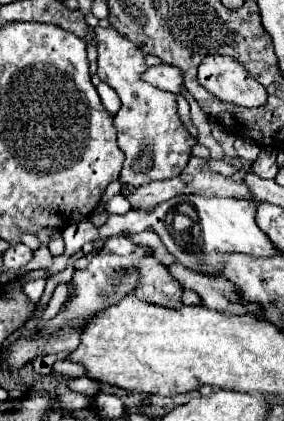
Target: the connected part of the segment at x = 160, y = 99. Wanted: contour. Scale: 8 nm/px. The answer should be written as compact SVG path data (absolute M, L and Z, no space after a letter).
M97 26L93 32L97 38L99 52L97 74L121 98L121 108L113 116L117 142L125 154L125 162L119 174L121 184L137 188L141 184L179 176L185 164L189 162L191 150L197 144L197 140L185 130L185 126L179 120L177 96L171 92L163 92L141 80L141 74L149 68L145 64L145 54L125 36L121 36L113 26L107 28Z

